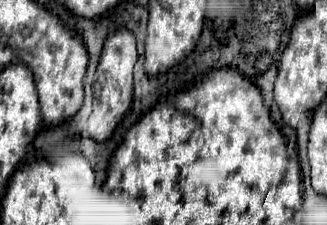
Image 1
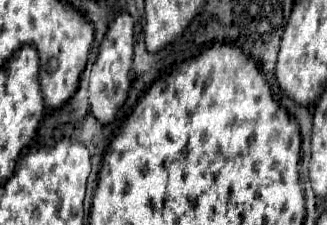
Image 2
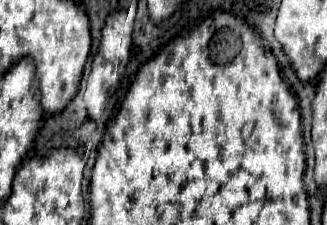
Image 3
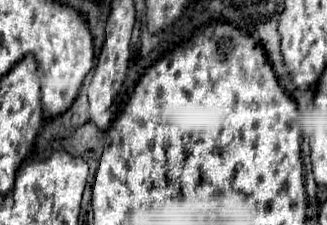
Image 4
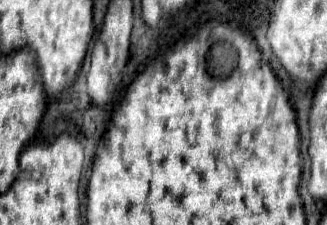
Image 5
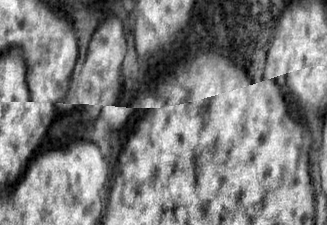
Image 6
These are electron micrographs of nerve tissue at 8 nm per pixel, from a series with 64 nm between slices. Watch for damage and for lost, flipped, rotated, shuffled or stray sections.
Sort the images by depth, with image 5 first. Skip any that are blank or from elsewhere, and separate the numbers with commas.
5, 3, 4, 2, 6, 1

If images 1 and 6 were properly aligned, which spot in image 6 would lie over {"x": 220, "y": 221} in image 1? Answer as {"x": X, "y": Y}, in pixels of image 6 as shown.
{"x": 234, "y": 211}

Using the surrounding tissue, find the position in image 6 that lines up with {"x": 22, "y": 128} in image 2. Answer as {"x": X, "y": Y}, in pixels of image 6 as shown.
{"x": 34, "y": 127}

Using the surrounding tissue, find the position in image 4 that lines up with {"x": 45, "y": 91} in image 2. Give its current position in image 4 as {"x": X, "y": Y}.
{"x": 43, "y": 104}

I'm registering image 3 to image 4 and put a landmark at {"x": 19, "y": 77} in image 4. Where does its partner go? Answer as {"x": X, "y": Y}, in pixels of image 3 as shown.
{"x": 18, "y": 77}

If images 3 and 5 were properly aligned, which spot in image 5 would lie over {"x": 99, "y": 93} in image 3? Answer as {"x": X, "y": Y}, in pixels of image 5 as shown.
{"x": 102, "y": 80}

